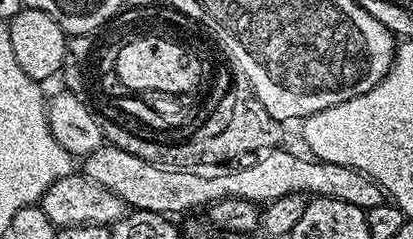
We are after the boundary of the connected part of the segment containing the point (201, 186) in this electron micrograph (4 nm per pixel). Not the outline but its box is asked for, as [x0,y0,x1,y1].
[82,143,386,215]

